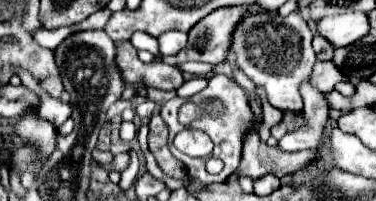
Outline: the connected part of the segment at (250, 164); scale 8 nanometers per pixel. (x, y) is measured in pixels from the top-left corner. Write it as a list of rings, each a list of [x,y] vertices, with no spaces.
[[[252,130],[248,138],[244,138],[244,150],[240,166],[236,168],[236,176],[250,176],[262,178],[266,174],[274,174],[282,178],[284,174],[292,174],[306,164],[318,158],[316,150],[302,150],[302,152],[284,152],[279,146],[268,146],[260,142],[258,130]]]

